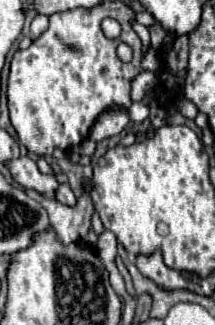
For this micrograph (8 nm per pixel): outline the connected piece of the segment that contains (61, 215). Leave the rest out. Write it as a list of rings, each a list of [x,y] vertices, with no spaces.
[[[25,189],[29,197],[34,197],[41,206],[47,210],[51,226],[59,238],[61,244],[73,244],[81,240],[81,234],[91,228],[91,214],[93,214],[93,202],[89,198],[89,192],[85,192],[77,206],[61,206],[57,200],[49,200],[34,190]]]

